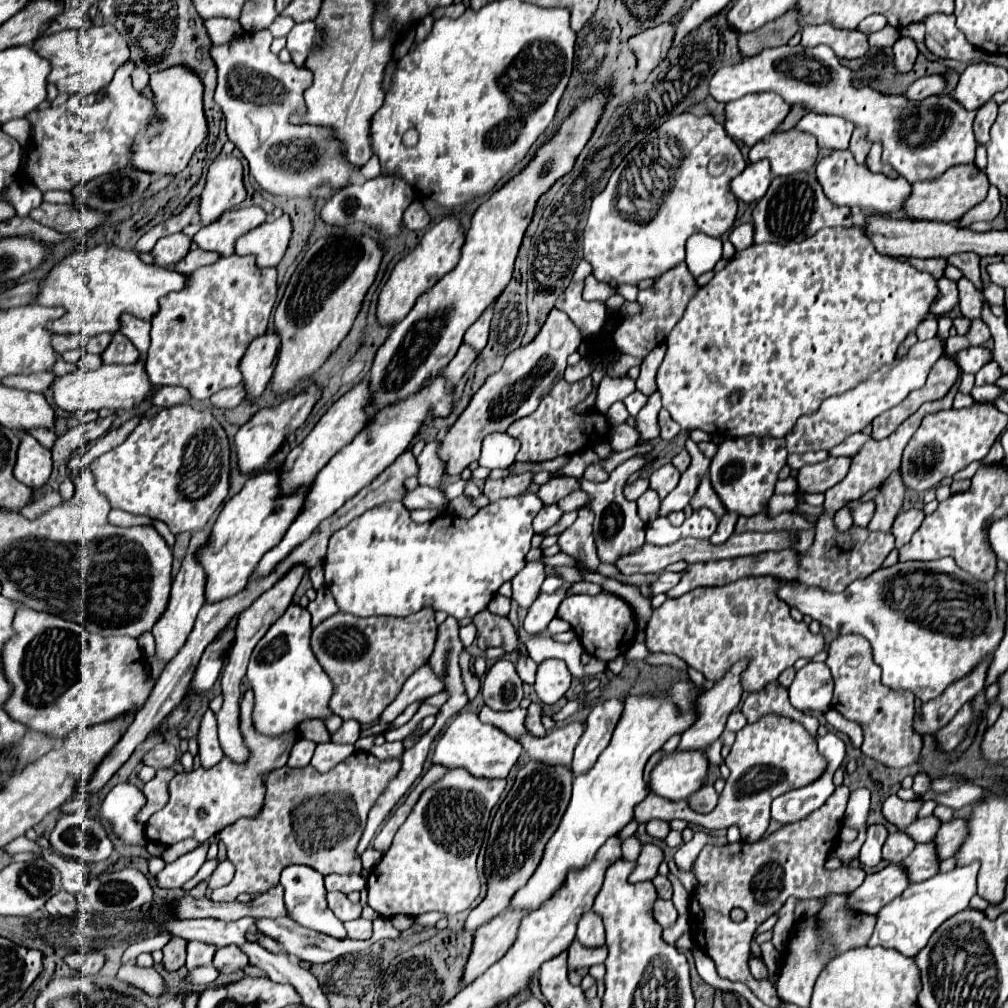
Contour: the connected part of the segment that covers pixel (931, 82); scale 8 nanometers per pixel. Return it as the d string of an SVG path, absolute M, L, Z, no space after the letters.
M934 74L934 76L924 76L924 78L918 78L908 90L904 96L908 96L912 102L920 102L924 100L926 96L932 96L932 94L940 94L944 92L946 88L946 76L944 74Z

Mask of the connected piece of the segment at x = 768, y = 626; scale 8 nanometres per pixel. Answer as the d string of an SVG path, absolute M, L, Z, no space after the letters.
M746 576L744 580L732 582L724 588L694 588L692 592L686 592L678 598L668 598L660 608L654 610L646 632L648 642L646 646L652 652L666 652L676 654L682 660L688 662L688 666L700 670L706 680L722 680L722 676L732 668L732 664L740 660L748 660L750 666L742 672L742 688L746 692L760 692L768 682L778 680L778 676L794 666L798 658L812 660L818 652L824 650L824 634L812 634L808 624L796 622L790 616L788 604L776 596L776 588L780 588L784 580L776 576Z

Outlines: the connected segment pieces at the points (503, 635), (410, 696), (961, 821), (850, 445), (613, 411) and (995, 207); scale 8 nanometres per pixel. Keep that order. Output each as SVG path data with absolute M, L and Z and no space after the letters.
M486 608L484 612L478 612L472 618L472 622L478 628L478 646L480 646L480 650L484 650L484 644L492 644L492 646L502 646L506 652L510 652L510 650L524 652L524 646L518 642L514 626L506 616L492 614Z
M428 664L420 666L404 684L402 692L398 694L398 698L382 712L382 716L378 718L378 722L388 724L392 718L396 718L408 704L424 700L428 696L434 696L438 692L442 692L442 680L436 678L436 674L432 672L432 668Z
M954 818L946 824L942 824L934 838L940 860L954 856L960 850L960 844L966 840L966 836L968 836L968 820L966 818Z
M856 432L852 436L848 436L848 440L844 440L842 444L838 444L836 448L830 450L830 456L856 456L856 452L860 452L860 448L866 444L866 440L870 440L870 434L864 432Z
M614 402L612 406L610 406L610 410L608 410L608 414L606 414L606 418L608 418L608 422L612 424L612 426L618 426L618 424L624 424L626 420L628 420L628 410L624 408L624 402Z
M991 185L986 200L976 204L968 214L964 214L960 226L968 226L968 224L972 224L976 220L994 220L1000 214L1000 210L1002 210L1002 200L1000 198L1002 198L1000 190L996 186Z

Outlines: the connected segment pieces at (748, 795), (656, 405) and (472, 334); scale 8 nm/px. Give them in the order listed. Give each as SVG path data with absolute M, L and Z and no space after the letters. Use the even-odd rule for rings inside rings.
M768 714L756 724L746 724L732 744L730 754L726 756L726 766L730 768L730 776L720 794L718 806L708 814L696 814L688 808L688 802L668 802L654 792L650 792L634 810L634 820L644 824L652 818L660 820L686 820L690 824L698 824L708 830L722 830L736 824L740 828L742 840L754 842L760 840L770 822L770 802L794 788L806 786L814 782L826 768L824 758L816 750L816 738L810 736L800 722L790 718ZM758 752L758 754L752 754Z
M656 390L650 398L648 404L644 406L644 410L636 416L636 428L640 432L640 440L652 440L660 434L658 430L658 412L660 412L662 404L660 404L660 392Z
M486 308L484 314L466 330L464 344L472 344L472 348L476 348L476 352L480 352L486 346L486 340L488 340L490 320L492 320L492 308Z

